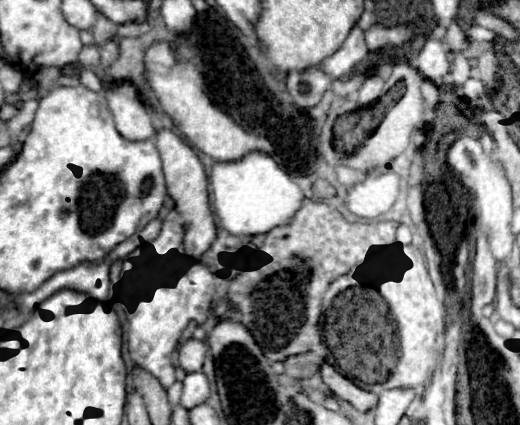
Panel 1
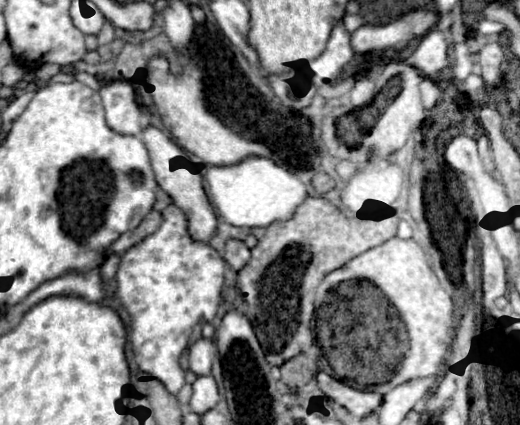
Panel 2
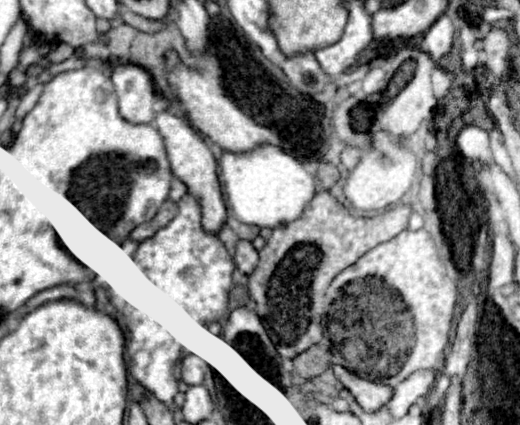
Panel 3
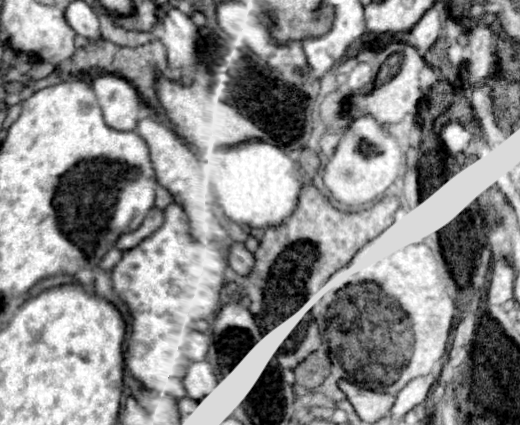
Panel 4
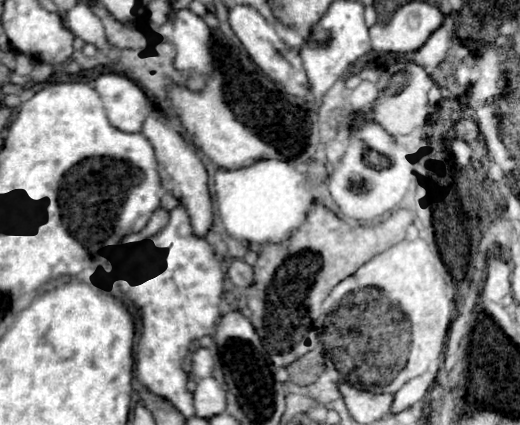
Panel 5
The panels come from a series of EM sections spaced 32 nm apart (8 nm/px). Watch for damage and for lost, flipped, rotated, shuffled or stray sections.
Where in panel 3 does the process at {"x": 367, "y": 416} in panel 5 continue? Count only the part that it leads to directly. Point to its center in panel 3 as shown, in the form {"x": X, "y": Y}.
{"x": 370, "y": 396}

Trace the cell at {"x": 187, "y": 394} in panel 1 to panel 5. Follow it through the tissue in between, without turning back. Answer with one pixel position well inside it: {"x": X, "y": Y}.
{"x": 209, "y": 399}

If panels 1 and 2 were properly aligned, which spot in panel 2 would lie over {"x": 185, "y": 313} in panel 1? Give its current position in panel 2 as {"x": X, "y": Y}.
{"x": 195, "y": 306}

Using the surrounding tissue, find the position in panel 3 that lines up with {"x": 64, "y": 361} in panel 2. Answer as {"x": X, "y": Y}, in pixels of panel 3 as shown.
{"x": 65, "y": 363}

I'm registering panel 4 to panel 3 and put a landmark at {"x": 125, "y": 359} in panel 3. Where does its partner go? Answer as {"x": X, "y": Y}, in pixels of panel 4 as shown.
{"x": 121, "y": 351}

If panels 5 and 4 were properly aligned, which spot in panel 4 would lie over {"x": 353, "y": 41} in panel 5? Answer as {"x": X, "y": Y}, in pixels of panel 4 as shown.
{"x": 350, "y": 22}

